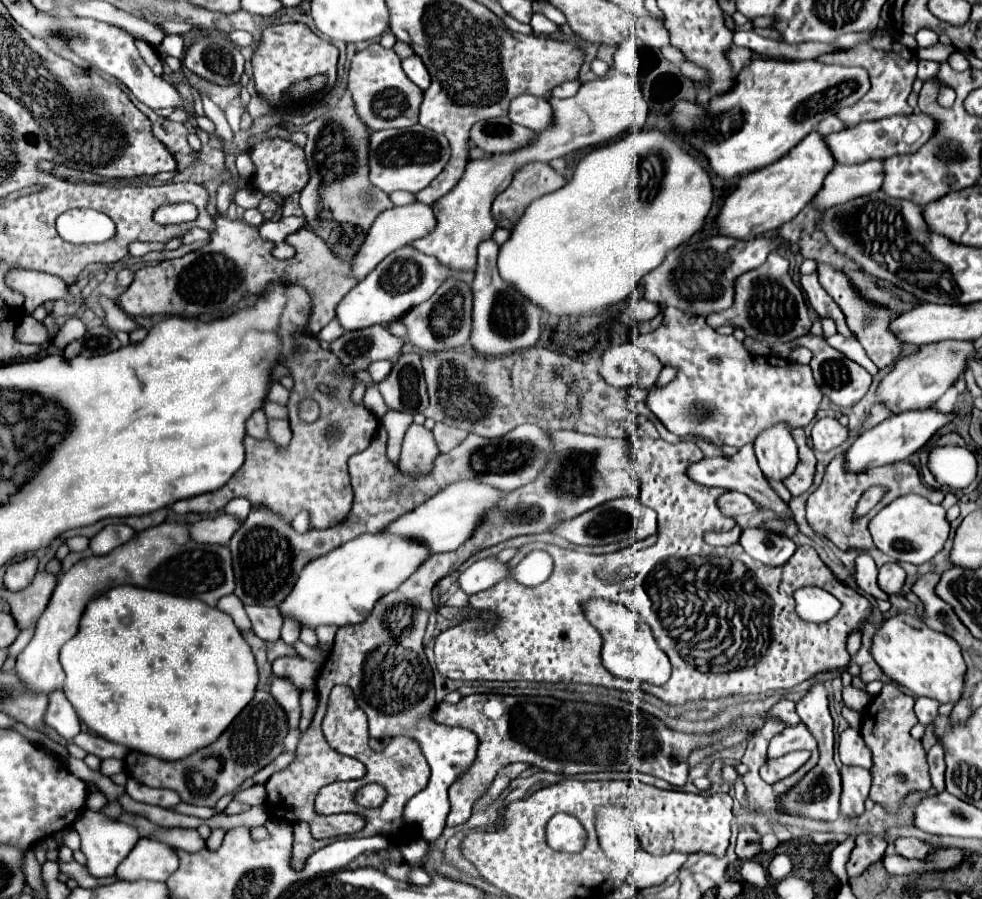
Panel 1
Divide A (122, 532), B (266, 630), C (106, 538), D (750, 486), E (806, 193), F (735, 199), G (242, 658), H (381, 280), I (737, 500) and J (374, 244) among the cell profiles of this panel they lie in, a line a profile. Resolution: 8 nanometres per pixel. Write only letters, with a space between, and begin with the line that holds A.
A C
B
D
E F
G
H
I
J

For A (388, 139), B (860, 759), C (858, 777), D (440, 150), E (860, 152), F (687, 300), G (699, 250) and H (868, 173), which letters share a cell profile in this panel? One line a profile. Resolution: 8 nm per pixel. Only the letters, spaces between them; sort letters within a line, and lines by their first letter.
A D
B
C
E
F G
H

